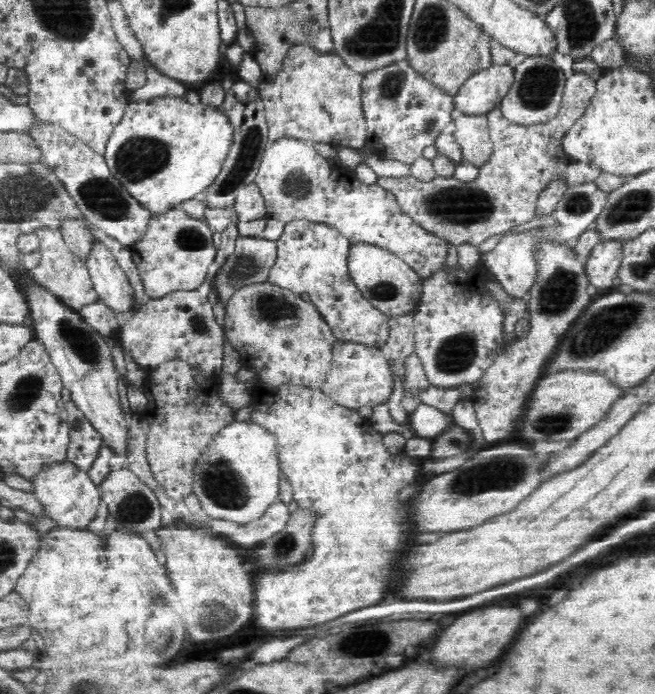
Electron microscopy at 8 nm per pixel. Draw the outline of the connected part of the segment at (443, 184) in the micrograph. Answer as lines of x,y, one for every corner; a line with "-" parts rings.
574,73
566,78
564,94
562,94
561,110
558,110
557,118
550,122
533,126
518,126
504,118
499,108
490,110
486,114
491,141
493,142
493,153
490,158
479,167
479,174
473,182
461,182
456,178
443,178
437,176
431,182
423,182
415,177
403,178
379,177
377,186
388,190
397,198
398,205
404,214
410,215
424,229
434,233
450,245
482,244
491,236
504,233
514,226
530,222
535,217
537,201
540,194
548,187
554,179
564,179
569,186
579,185
586,182
594,182
602,173
598,166
588,164
577,164
574,159
563,149
563,138
567,130
581,117
584,116
593,96
597,93
596,80
584,73

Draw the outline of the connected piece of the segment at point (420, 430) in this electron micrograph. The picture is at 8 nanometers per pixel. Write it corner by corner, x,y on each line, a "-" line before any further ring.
422,402
409,413
407,423
410,424
414,436
426,439
437,437
452,424
447,413

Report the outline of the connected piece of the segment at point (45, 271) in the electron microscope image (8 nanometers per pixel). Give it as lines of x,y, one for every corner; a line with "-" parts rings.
42,228
35,231
41,243
38,252
41,255
41,261
36,268
31,270
34,278
38,279
40,284
46,286
46,289
52,291
62,303
69,306
70,309
78,311
83,306
92,304
99,300
98,293
94,290
92,280
90,280
89,270
86,263
70,252
68,246
63,240
63,234
59,229

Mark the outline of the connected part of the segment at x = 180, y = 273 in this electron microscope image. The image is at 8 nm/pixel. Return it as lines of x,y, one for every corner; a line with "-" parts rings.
184,208
167,211
158,216
154,222
154,230
150,230
150,238
138,246
138,250
131,250
132,259
141,274
141,281
145,290
141,304
148,300
162,298
166,294
178,290
196,290
205,284
208,268
217,256
216,246
212,239
214,230
205,221
186,215

